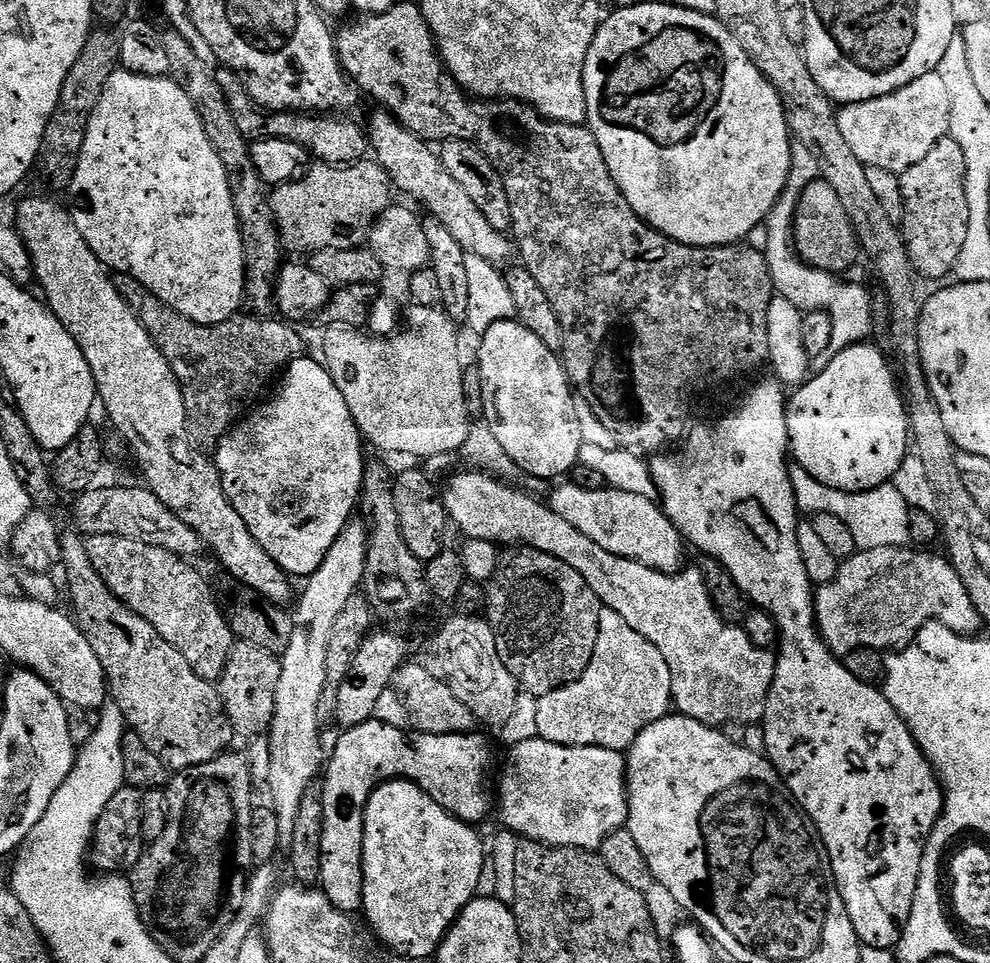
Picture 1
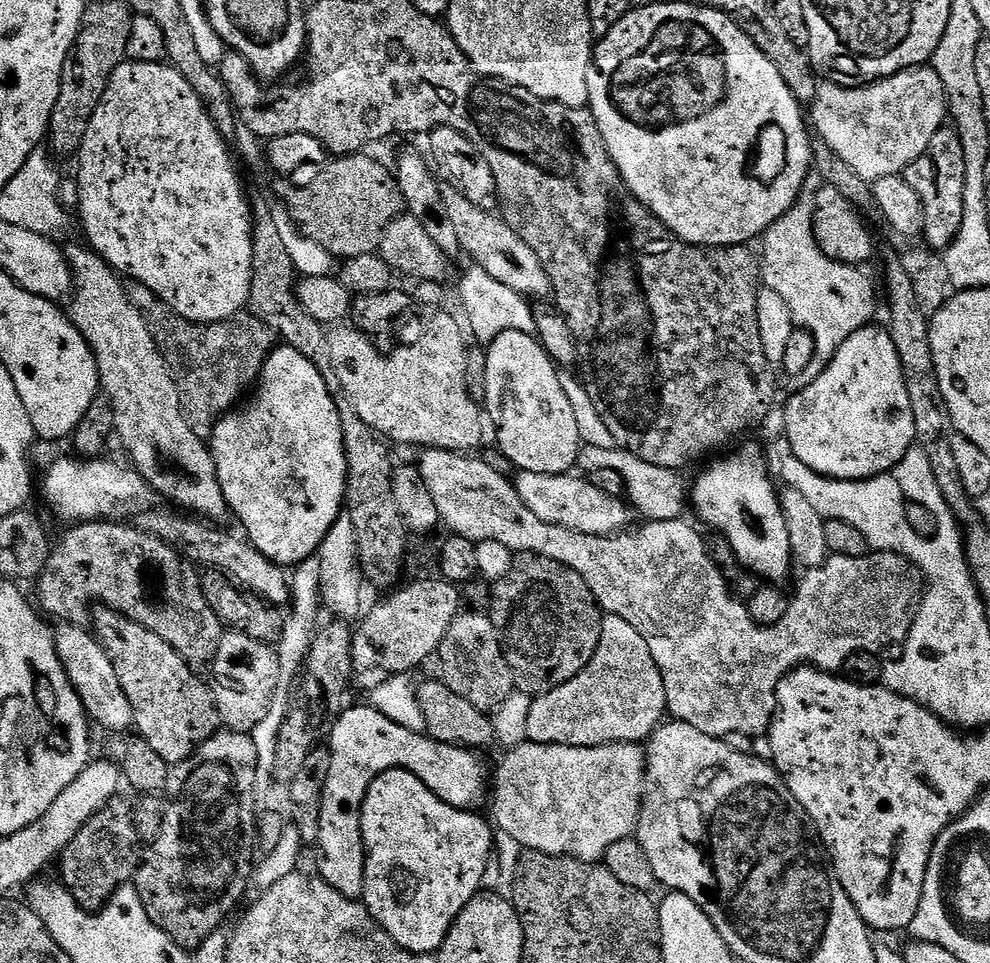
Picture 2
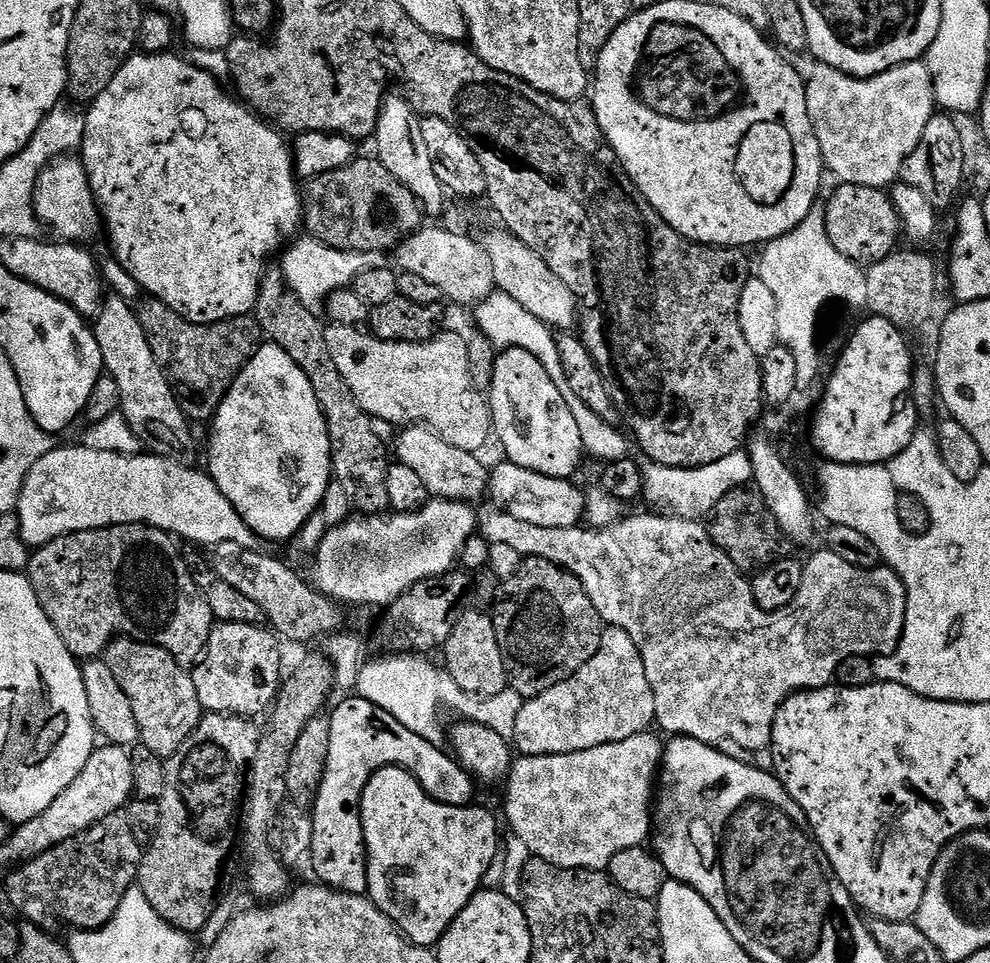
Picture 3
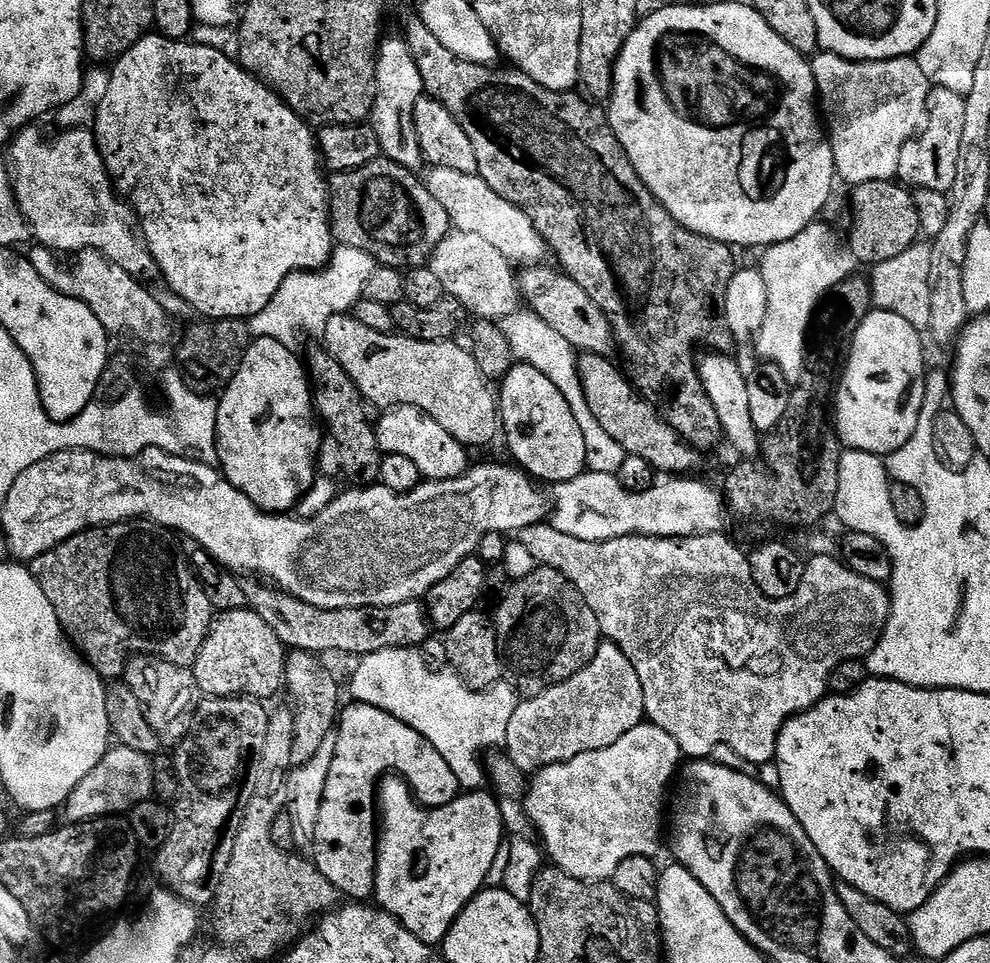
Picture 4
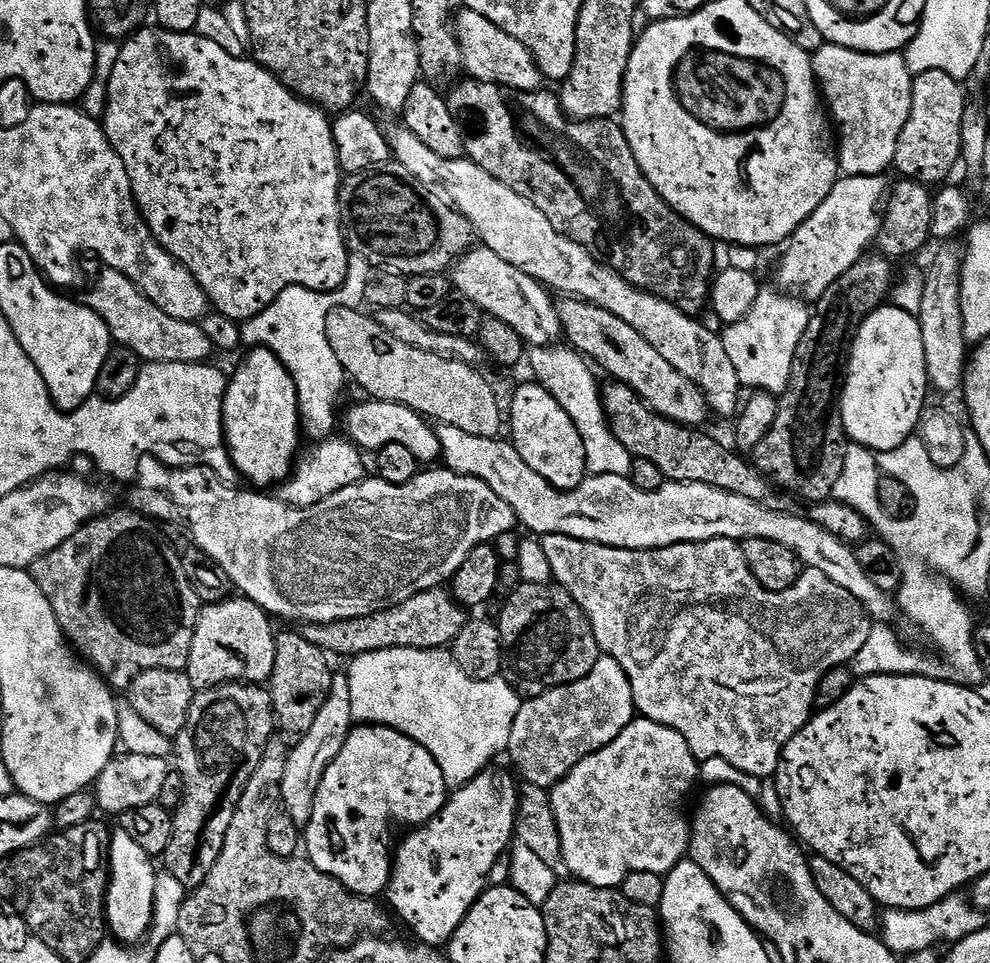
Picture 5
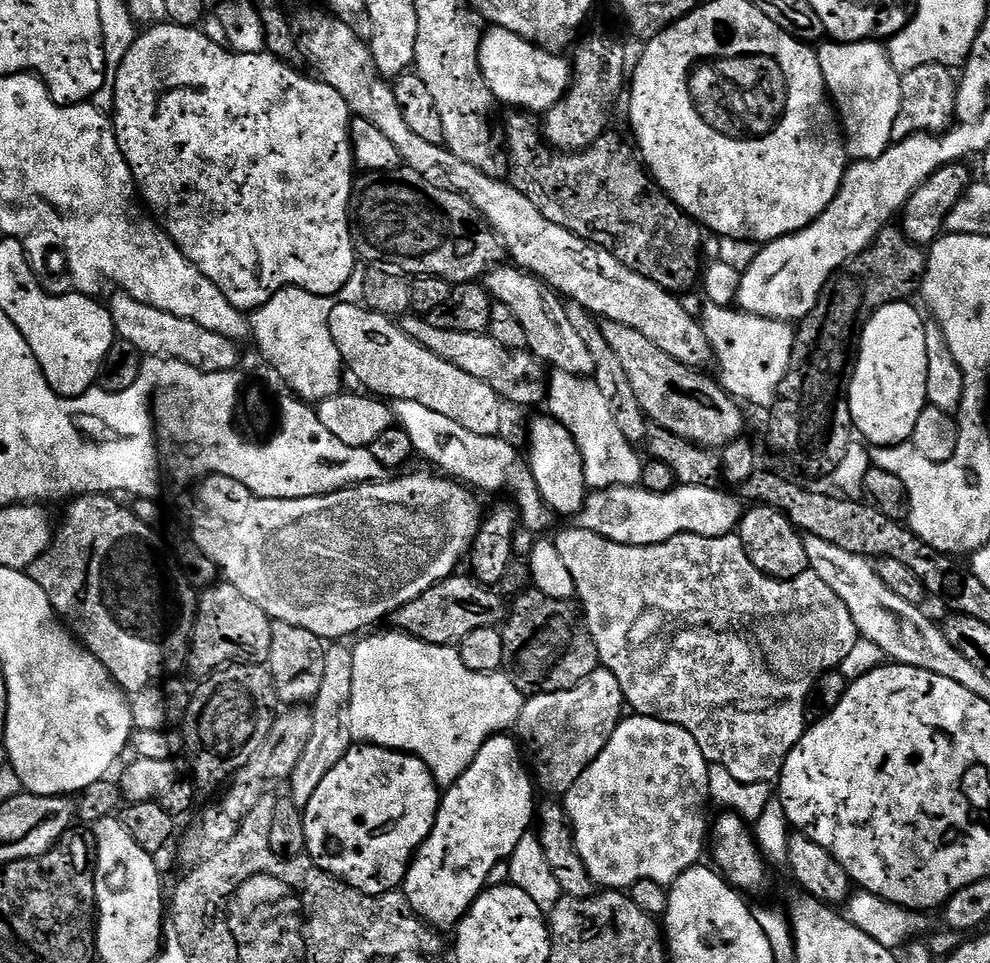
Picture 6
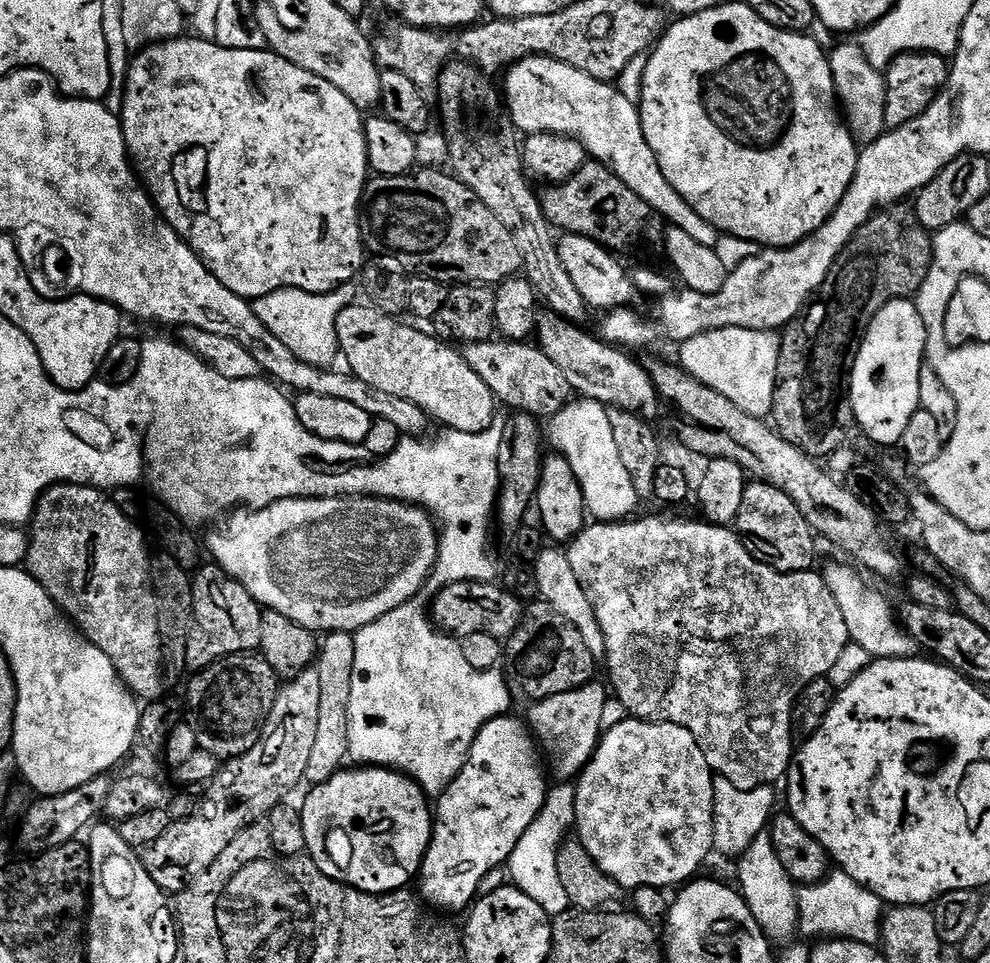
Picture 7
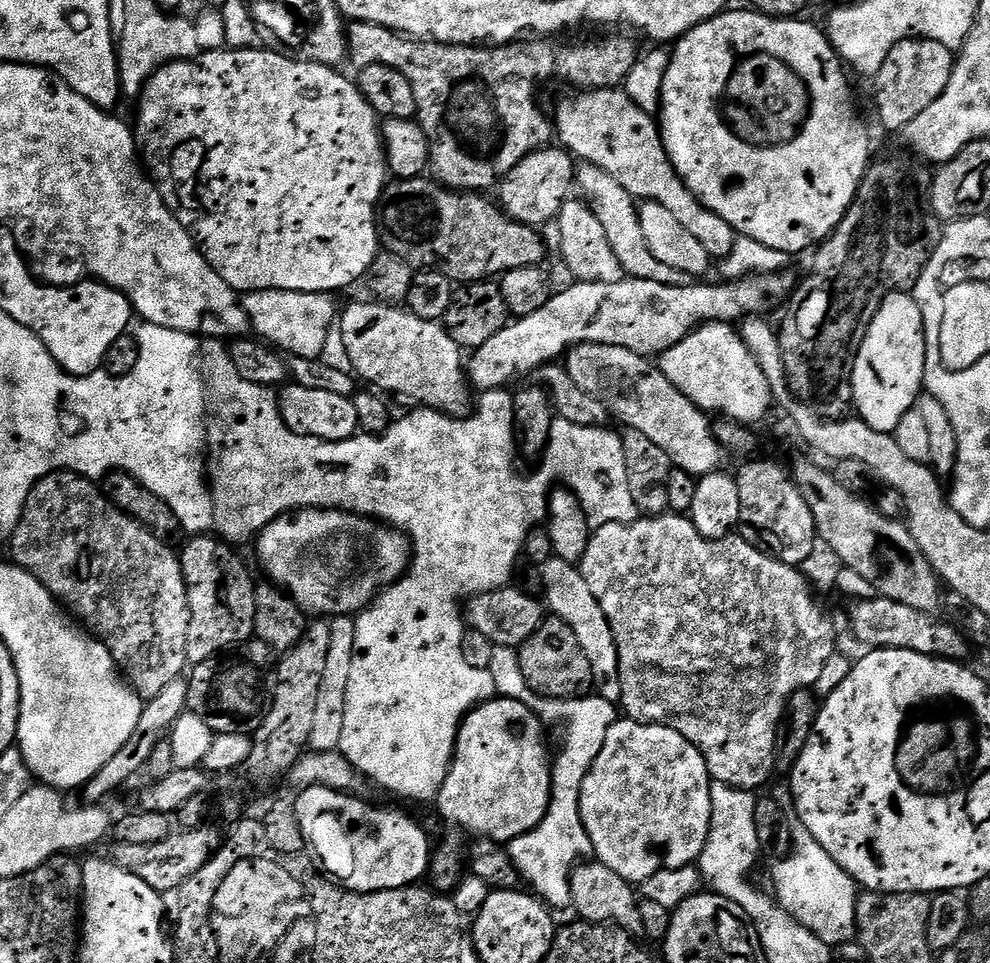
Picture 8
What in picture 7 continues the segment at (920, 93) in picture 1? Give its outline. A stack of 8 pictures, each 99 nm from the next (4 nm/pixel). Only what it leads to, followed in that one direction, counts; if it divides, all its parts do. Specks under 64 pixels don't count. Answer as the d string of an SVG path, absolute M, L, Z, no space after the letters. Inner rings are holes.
M859 43L840 44L831 49L828 61L836 87L836 98L842 115L857 145L872 144L886 129L886 90L888 85L881 69L870 66Z

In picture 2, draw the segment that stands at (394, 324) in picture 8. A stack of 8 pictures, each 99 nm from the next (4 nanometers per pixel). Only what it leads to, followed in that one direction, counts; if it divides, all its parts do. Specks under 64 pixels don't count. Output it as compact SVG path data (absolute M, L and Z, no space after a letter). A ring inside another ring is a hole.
M436 316L428 333L417 344L409 348L397 347L391 354L385 354L376 348L354 326L336 326L328 332L328 353L342 382L344 397L354 406L358 418L366 422L385 441L396 444L417 444L417 449L441 448L447 452L465 454L476 450L484 436L486 420L477 401L470 398L466 390L466 358L469 345L464 344L465 329L452 316Z

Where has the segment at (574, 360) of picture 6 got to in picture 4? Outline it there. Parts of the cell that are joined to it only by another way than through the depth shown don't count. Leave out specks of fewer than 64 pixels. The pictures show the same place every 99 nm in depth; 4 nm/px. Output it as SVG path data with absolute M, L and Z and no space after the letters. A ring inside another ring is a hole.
M449 231L447 238L438 242L426 266L442 282L445 296L462 302L469 317L499 322L521 307L520 286L513 265L481 236Z

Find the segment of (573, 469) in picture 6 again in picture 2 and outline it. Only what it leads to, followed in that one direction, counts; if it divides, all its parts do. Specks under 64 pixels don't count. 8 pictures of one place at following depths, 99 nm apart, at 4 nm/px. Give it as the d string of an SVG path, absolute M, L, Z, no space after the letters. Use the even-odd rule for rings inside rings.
M506 330L487 345L484 361L486 362L486 382L483 403L486 405L486 416L491 427L492 424L496 427L496 440L500 443L505 458L520 472L551 476L571 473L577 467L582 447L578 434L578 421L574 418L570 398L566 398L566 390L562 390L561 373L555 362L546 354L540 341L531 332Z

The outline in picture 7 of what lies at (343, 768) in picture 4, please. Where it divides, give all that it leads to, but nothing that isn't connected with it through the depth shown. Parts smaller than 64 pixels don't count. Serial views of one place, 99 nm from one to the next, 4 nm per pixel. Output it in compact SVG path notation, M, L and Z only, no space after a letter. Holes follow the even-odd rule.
M348 766L311 791L302 803L302 826L306 830L307 855L322 874L371 896L407 889L408 883L419 877L420 863L432 841L434 812L429 797L416 781L390 768Z

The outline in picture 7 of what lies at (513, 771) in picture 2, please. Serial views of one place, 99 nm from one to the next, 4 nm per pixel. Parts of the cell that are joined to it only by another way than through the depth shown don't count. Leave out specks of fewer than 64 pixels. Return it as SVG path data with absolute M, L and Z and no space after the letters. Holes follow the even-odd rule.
M623 720L601 735L592 761L575 781L575 835L621 889L683 886L714 852L713 779L706 754L690 730L677 724Z

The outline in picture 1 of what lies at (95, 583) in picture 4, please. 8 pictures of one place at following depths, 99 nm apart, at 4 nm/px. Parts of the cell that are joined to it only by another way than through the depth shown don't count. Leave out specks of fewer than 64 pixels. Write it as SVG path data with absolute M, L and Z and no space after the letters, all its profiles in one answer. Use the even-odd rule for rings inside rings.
M89 536L86 540L88 553L90 554L90 562L94 562L94 570L98 570L98 574L102 574L102 582L106 582L106 586L110 586L110 590L119 600L126 606L130 606L130 610L134 610L134 614L138 614L142 618L146 618L146 622L150 622L150 626L154 626L154 630L158 630L158 634L162 634L162 638L166 638L166 642L170 642L170 646L174 646L174 650L178 650L182 654L182 658L186 658L186 662L190 662L190 666L204 680L213 682L219 681L220 676L224 673L226 662L230 658L234 647L234 637L232 635L232 627L228 625L228 618L225 609L220 608L218 601L212 597L212 588L204 581L204 576L187 560L183 560L181 556L170 554L166 550L158 550L158 546L146 546L146 542L134 542L130 538L118 538L117 536Z

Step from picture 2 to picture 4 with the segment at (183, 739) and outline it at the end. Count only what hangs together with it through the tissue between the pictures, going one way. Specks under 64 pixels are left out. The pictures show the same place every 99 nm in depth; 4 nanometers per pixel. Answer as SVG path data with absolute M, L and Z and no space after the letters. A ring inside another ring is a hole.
M137 654L124 665L123 683L138 698L142 714L161 741L179 742L192 727L192 714L198 703L196 678L187 668L179 668L174 662L166 662L160 656Z

